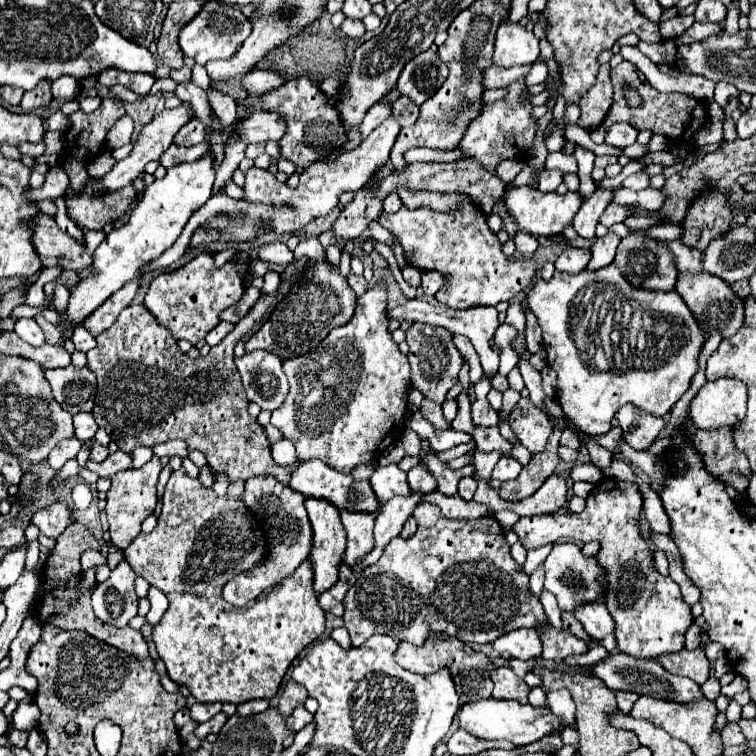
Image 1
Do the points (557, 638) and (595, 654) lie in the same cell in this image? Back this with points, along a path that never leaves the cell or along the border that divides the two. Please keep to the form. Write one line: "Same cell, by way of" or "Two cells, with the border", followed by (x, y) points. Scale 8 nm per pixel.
Two cells, with the border (562, 662), (568, 656), (586, 653), (591, 645)

